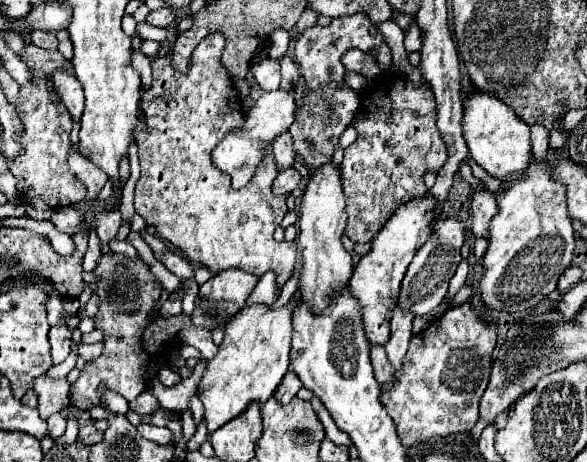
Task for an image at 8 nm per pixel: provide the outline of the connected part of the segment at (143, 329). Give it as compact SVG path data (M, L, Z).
M103 255L97 263L95 273L99 277L97 293L101 297L101 307L95 315L95 323L97 329L105 331L105 347L101 357L85 365L79 381L71 387L71 397L79 409L89 409L91 405L101 403L97 395L99 383L107 383L109 389L123 395L127 401L133 401L147 389L151 377L163 365L165 347L175 347L177 343L193 345L207 360L211 360L219 351L211 339L211 333L207 329L195 327L191 323L191 317L181 313L177 317L163 319L153 311L153 303L161 295L161 283L153 277L149 267L141 259L131 261L123 255Z

